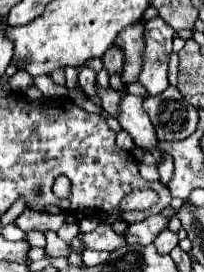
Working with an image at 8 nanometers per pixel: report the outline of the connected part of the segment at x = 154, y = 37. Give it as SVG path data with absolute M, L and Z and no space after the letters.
M160 17L150 19L146 25L146 51L144 69L140 73L140 83L146 87L148 95L162 93L168 87L168 59L172 53L172 39L176 31L170 29Z

